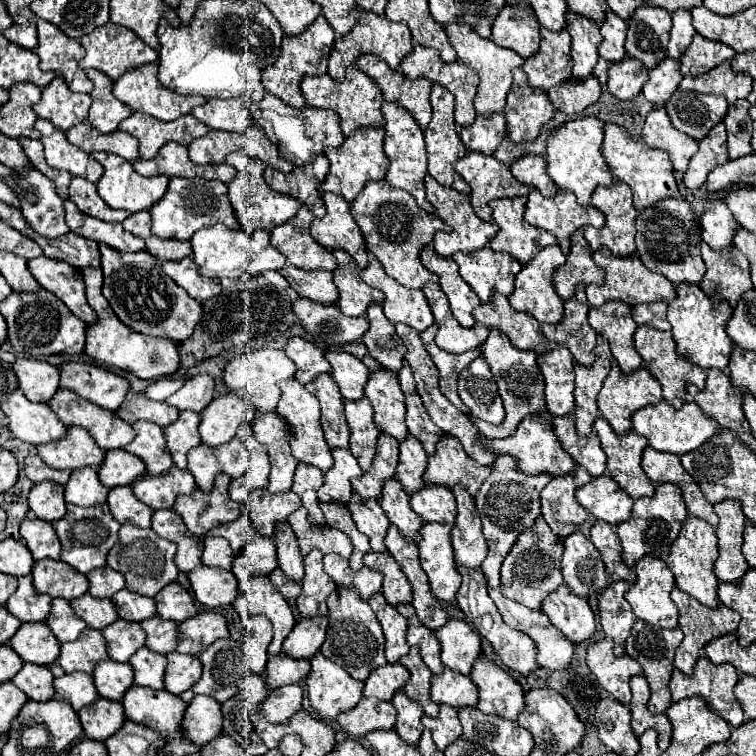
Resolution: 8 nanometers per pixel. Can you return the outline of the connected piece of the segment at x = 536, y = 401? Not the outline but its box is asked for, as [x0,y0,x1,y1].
[469,329,546,439]

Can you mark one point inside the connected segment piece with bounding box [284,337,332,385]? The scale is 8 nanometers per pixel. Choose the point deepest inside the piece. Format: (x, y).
(310, 361)

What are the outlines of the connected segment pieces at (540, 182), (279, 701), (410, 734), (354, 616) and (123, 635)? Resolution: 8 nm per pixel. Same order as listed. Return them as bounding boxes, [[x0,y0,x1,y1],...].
[[512,155,556,197],[262,685,302,723],[392,691,424,747],[320,587,388,681],[104,619,144,661]]

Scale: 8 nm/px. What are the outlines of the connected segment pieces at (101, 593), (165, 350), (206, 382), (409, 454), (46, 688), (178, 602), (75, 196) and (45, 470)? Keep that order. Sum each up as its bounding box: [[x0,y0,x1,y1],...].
[[86,567,124,599],[82,271,180,381],[166,375,214,413],[396,435,428,495],[12,663,54,701],[154,583,198,623],[70,177,130,221],[24,455,70,485]]

